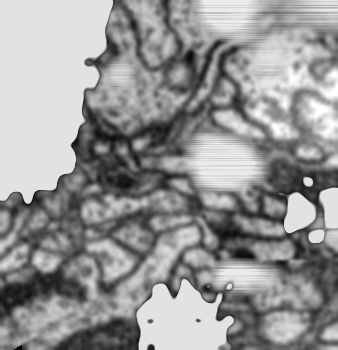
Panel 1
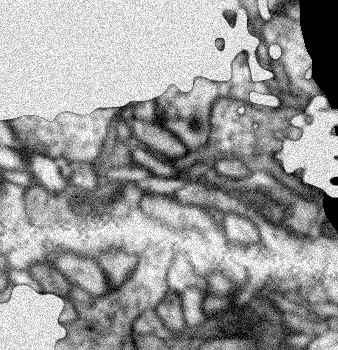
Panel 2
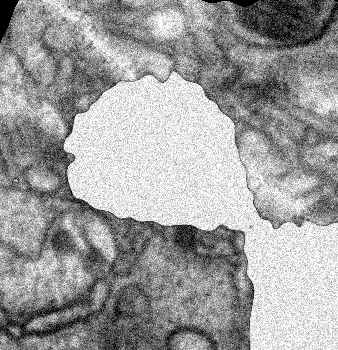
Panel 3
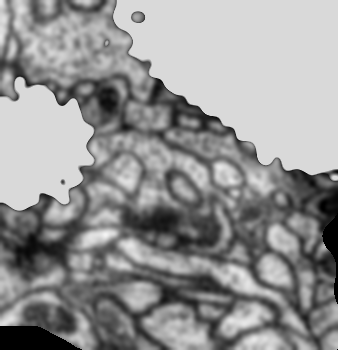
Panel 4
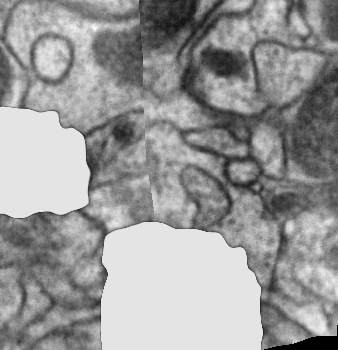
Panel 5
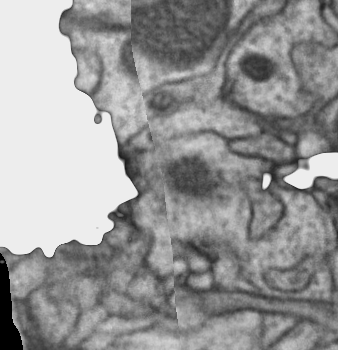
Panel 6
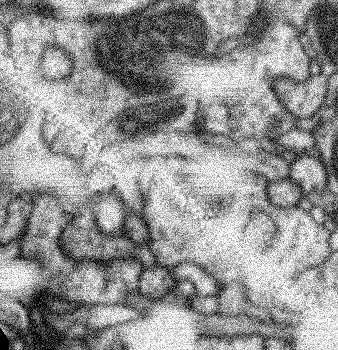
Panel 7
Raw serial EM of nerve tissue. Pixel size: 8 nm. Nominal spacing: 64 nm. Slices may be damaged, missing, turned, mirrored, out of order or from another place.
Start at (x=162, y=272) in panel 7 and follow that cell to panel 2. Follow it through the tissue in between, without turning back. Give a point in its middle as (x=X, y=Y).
(x=118, y=269)

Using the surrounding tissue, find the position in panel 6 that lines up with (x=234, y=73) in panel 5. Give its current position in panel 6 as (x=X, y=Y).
(x=274, y=76)

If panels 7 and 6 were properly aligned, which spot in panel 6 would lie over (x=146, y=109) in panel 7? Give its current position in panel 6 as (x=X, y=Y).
(x=173, y=86)

